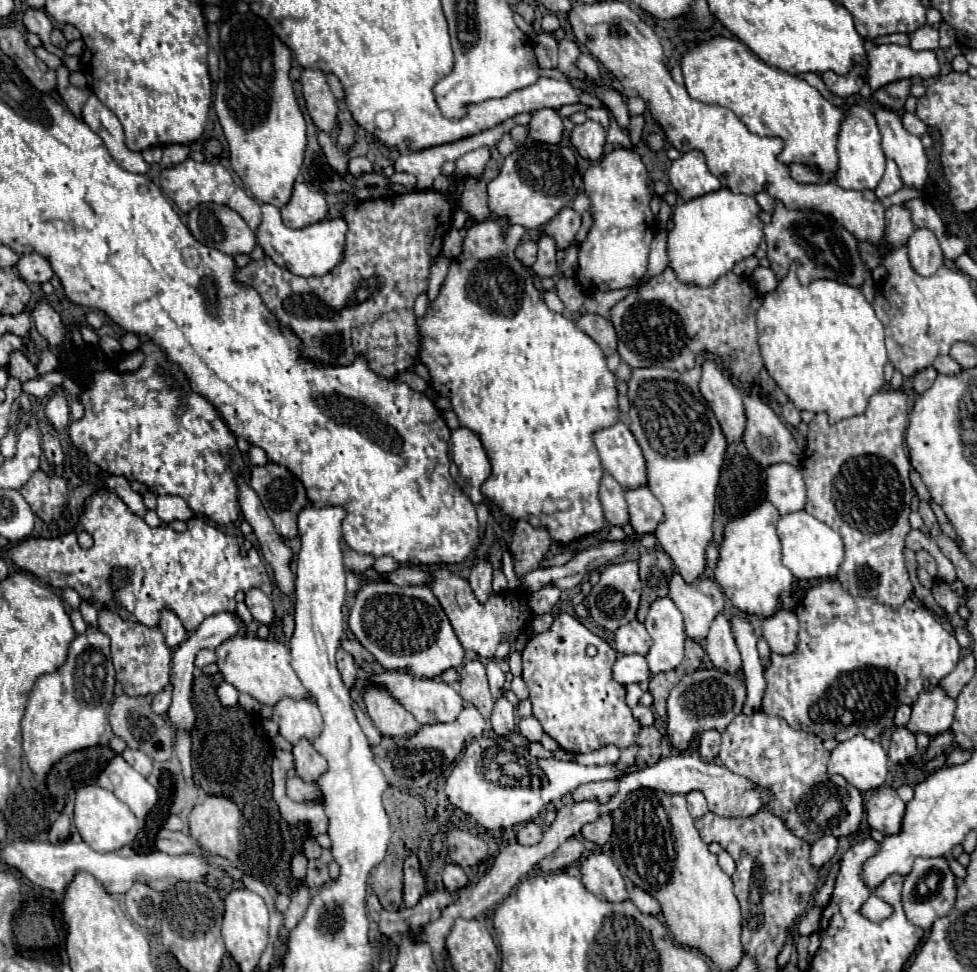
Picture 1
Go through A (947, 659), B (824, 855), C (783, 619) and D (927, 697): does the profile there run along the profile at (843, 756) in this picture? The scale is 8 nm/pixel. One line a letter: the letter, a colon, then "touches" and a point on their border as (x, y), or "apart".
A: touches (861, 735)
B: apart
C: apart
D: apart

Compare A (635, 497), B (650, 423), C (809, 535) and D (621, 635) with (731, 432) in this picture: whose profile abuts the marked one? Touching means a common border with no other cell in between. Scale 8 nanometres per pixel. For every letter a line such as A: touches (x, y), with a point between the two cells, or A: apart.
A: apart
B: touches (710, 407)
C: apart
D: apart

